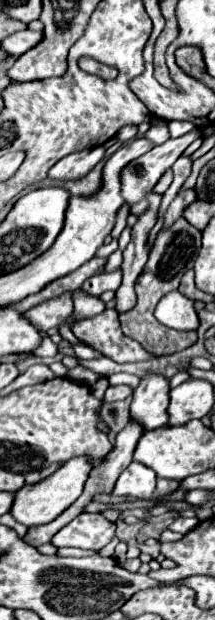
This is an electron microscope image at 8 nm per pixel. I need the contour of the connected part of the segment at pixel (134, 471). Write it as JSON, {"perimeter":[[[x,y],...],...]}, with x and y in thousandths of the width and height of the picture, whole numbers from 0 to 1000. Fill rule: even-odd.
{"perimeter":[[[609,747],[544,773],[535,789],[516,798],[535,802],[637,802],[637,805],[712,808],[856,808],[870,792],[823,792],[809,798],[716,800],[721,792],[721,760],[665,753],[656,747]]]}

